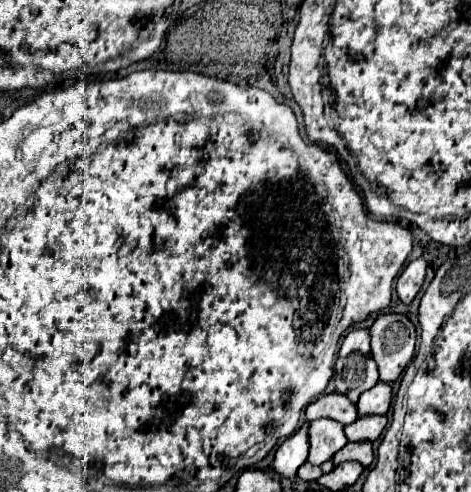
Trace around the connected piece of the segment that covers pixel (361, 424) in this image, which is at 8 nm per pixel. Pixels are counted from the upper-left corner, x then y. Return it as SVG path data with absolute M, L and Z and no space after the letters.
M366 416L366 418L358 418L354 424L346 426L344 432L346 432L348 442L362 442L362 440L374 442L382 434L386 422L388 422L386 416Z

